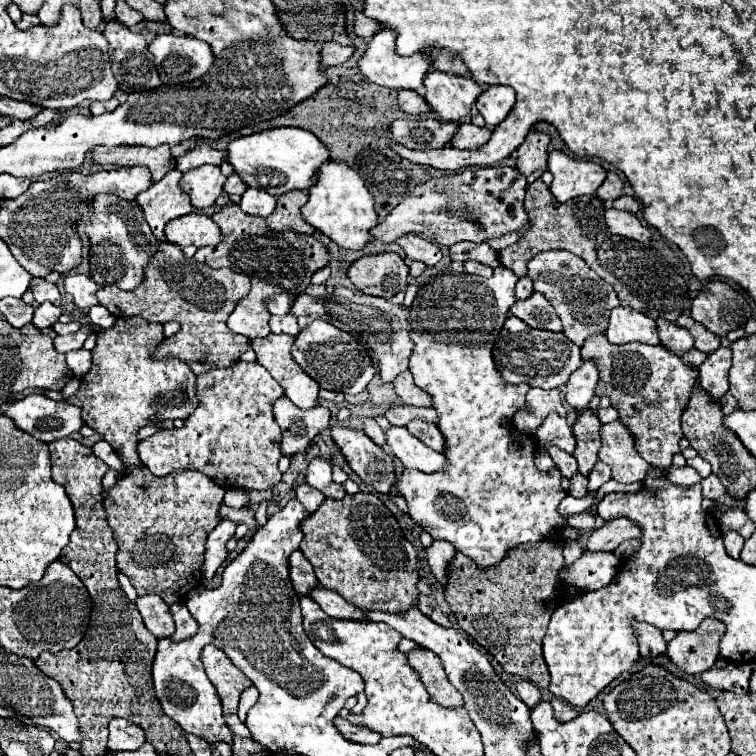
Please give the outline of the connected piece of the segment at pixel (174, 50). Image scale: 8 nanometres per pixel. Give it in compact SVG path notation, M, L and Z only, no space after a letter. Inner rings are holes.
M159 35L149 45L155 67L165 85L187 83L203 77L213 65L213 49L209 43L187 35Z

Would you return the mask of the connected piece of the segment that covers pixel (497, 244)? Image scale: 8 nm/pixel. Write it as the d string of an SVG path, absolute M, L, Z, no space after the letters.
M527 221L527 223L525 223L521 229L517 229L517 231L511 231L511 233L507 233L507 235L503 235L503 237L489 239L487 243L489 243L493 249L505 249L505 247L509 247L511 243L515 243L515 239L517 239L517 237L525 235L525 233L529 231L529 227L531 227L531 221Z

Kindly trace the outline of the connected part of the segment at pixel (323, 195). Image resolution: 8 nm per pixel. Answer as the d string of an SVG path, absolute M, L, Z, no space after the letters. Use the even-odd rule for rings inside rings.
M325 161L315 185L309 189L309 201L301 207L303 219L331 241L345 249L363 249L369 241L369 229L379 223L373 209L373 195L367 191L359 173L343 161Z

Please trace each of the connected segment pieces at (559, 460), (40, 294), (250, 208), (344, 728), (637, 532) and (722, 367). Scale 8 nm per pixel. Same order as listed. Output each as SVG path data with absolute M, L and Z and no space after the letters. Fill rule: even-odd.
M545 447L545 451L553 457L555 465L559 467L559 471L565 475L565 477L573 477L577 473L577 461L573 455L569 453L563 453L563 451L557 451L555 447Z
M31 279L31 291L35 295L35 301L37 303L45 303L45 301L51 301L53 305L61 305L61 293L57 289L57 285L53 283L47 283L45 279Z
M247 189L241 197L241 209L245 213L251 213L251 215L259 215L259 217L267 217L273 209L275 209L275 197L269 195L267 191L261 191L261 189Z
M337 717L337 729L349 739L349 741L355 741L355 743L369 743L369 745L375 745L379 743L383 737L377 735L377 731L369 729L369 727L363 727L363 725L353 725L349 723L347 719L343 717Z
M617 517L611 521L605 521L603 527L595 529L587 541L589 551L615 551L619 543L625 539L641 539L641 527L627 519L627 517Z
M719 347L717 351L709 353L707 359L699 367L699 377L701 377L701 387L713 395L713 399L723 399L723 395L729 389L727 373L731 367L731 349L729 347Z

